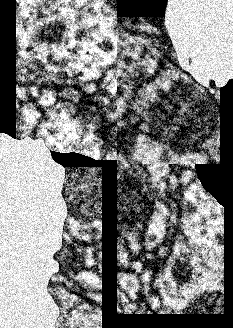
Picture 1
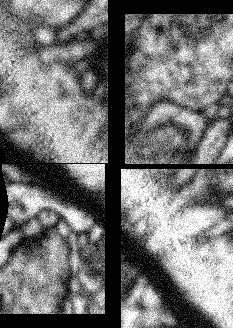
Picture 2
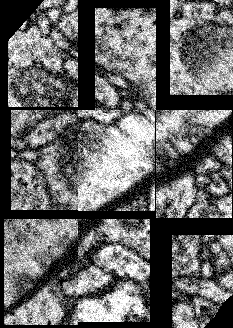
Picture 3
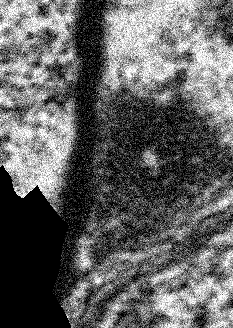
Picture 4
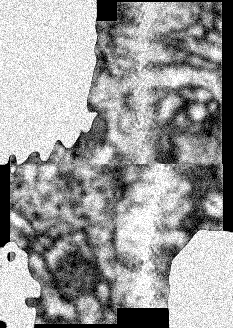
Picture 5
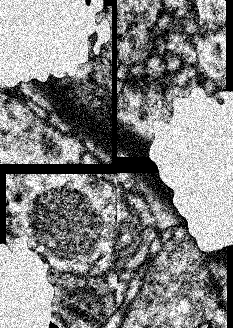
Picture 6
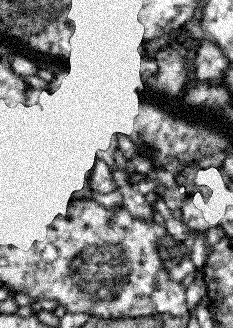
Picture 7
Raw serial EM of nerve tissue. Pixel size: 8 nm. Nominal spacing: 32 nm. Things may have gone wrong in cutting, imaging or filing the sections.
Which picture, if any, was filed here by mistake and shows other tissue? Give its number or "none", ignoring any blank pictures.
4

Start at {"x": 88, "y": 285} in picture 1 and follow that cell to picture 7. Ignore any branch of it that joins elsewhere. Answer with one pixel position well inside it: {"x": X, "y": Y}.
{"x": 193, "y": 293}

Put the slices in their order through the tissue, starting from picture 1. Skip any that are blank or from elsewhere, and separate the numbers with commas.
1, 6, 3, 2, 7, 5

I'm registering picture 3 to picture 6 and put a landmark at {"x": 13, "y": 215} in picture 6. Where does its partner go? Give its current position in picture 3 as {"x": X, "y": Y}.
{"x": 192, "y": 6}

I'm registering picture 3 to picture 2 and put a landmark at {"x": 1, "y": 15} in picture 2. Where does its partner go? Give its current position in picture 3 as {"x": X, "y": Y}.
{"x": 77, "y": 317}

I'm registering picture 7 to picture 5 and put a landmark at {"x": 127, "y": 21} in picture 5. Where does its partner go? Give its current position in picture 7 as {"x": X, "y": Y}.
{"x": 160, "y": 167}

